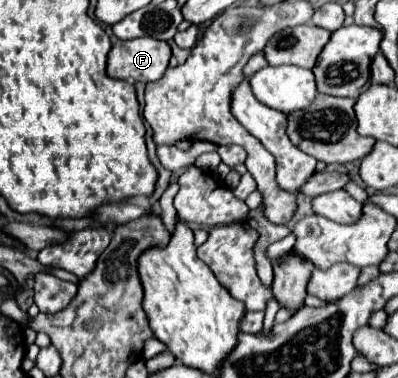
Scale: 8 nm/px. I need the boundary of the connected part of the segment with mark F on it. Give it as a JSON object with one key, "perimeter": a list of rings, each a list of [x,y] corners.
{"perimeter":[[[136,37],[130,41],[112,39],[112,49],[108,53],[106,73],[112,79],[124,79],[130,83],[136,81],[154,81],[160,79],[170,61],[170,47],[166,41],[152,37]]]}

